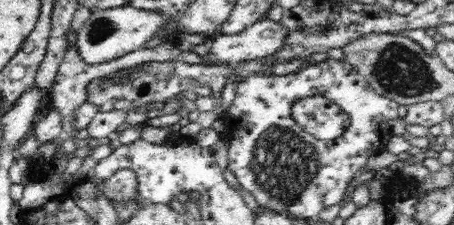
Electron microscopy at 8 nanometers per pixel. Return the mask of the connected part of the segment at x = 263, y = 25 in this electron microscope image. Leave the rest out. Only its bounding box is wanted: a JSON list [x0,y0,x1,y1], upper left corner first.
[207,18,289,63]

